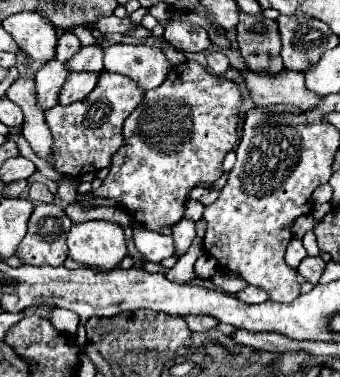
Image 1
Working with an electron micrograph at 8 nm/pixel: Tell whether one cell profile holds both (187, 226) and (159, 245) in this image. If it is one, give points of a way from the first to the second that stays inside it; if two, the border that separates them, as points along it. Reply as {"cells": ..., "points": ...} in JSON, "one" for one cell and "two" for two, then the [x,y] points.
{"cells":"two","points":[[172,235],[176,246],[176,256]]}

